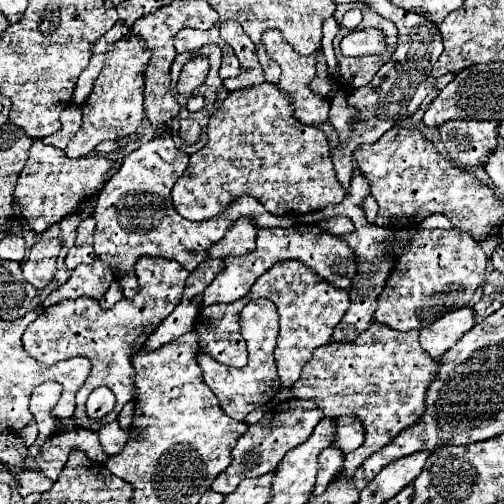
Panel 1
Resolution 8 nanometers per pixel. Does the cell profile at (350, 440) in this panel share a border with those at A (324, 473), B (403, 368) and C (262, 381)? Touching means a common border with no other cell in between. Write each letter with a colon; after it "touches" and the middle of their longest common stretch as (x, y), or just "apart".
A: touches (339, 449)
B: touches (362, 426)
C: apart

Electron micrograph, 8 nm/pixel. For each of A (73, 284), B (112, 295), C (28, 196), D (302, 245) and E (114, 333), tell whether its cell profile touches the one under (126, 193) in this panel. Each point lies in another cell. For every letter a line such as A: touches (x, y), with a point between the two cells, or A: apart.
A: touches (107, 265)
B: touches (120, 286)
C: touches (107, 178)
D: touches (276, 227)
E: touches (152, 256)

